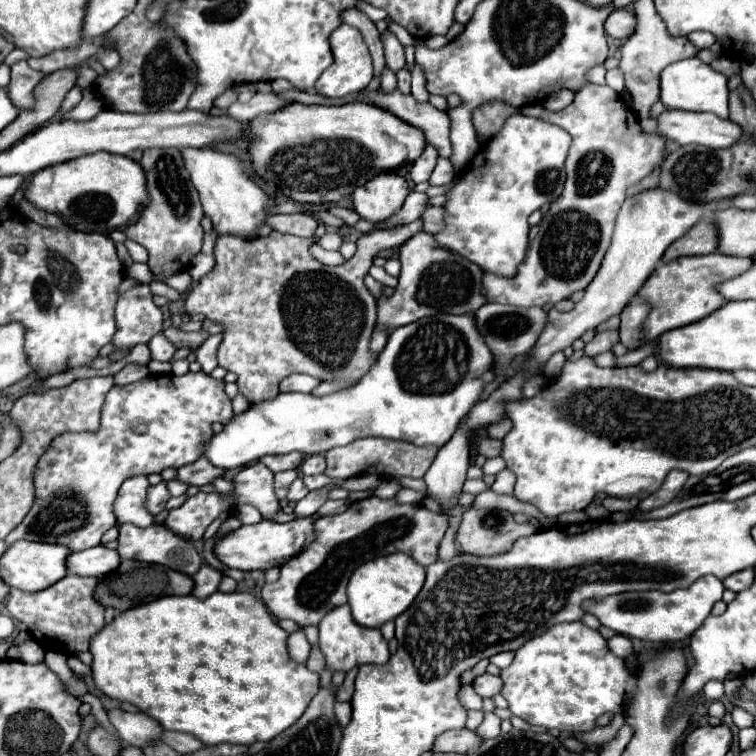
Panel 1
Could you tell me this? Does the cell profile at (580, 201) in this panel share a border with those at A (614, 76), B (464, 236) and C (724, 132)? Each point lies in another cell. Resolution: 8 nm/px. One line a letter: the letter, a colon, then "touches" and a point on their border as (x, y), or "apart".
A: touches (613, 89)
B: touches (567, 153)
C: touches (660, 135)

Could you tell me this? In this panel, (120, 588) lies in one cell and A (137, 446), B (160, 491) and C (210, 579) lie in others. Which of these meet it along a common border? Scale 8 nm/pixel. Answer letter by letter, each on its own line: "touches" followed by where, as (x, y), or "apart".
A: apart
B: apart
C: touches (193, 584)

